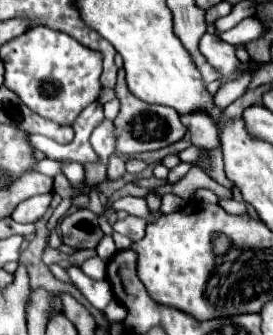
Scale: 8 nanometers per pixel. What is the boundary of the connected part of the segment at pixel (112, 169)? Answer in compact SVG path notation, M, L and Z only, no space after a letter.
M112 155L112 157L110 157L110 163L108 163L108 181L116 181L116 179L120 179L124 173L126 173L124 161L122 161L118 155Z

